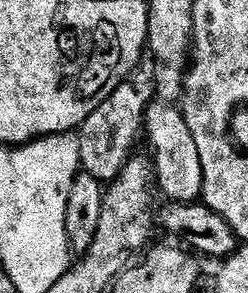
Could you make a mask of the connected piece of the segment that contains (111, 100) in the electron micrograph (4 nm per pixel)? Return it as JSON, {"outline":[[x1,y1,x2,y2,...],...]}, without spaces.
{"outline":[[122,83,111,95,87,115,87,119,79,126,76,134,81,156,81,169,91,174,96,181,112,183,116,181,121,169,134,152,133,144,137,141,137,133,142,132,143,118,147,108,147,101,141,98,141,93,130,83]]}

